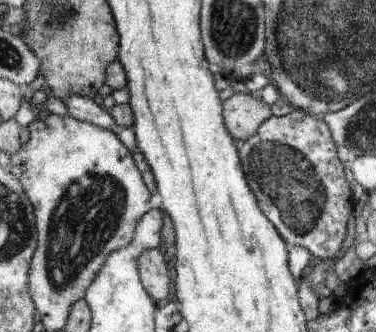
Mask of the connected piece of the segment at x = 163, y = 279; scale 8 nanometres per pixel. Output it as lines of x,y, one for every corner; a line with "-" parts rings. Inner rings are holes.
160,249
144,252
139,259
141,280
154,300
164,300
170,294
170,274

